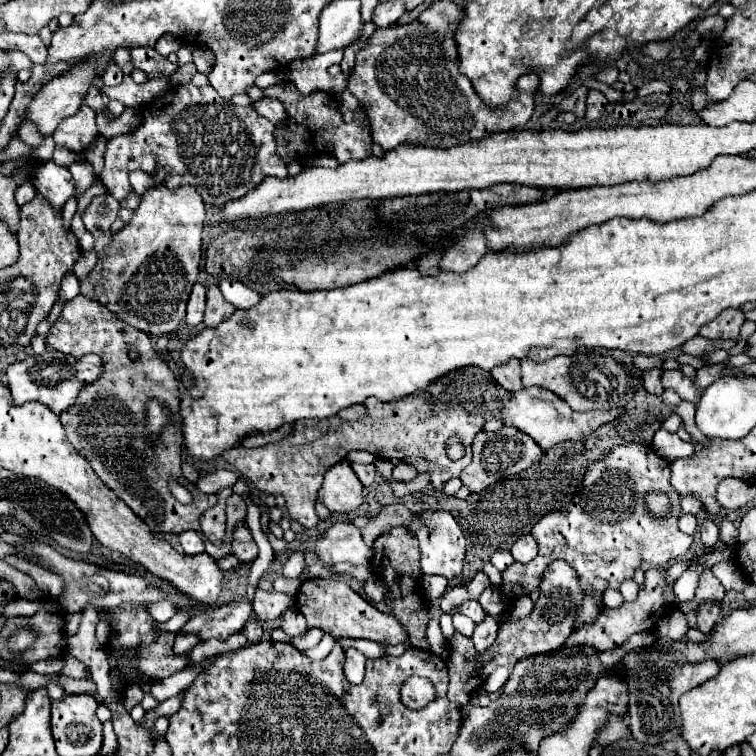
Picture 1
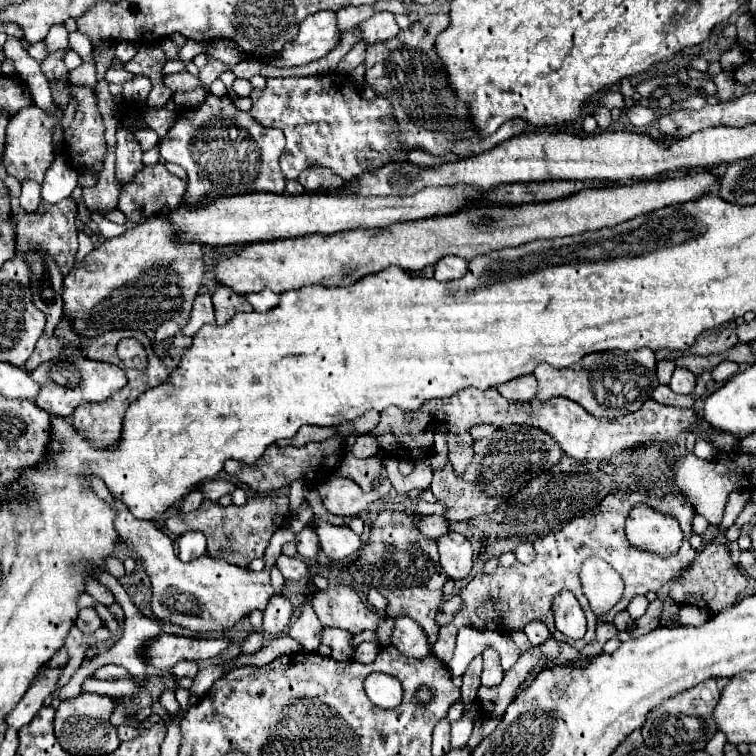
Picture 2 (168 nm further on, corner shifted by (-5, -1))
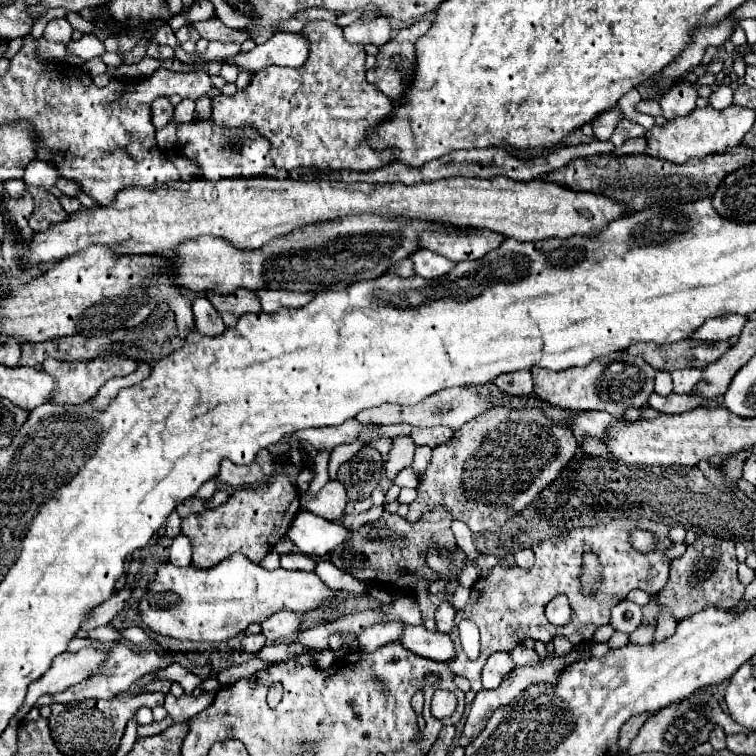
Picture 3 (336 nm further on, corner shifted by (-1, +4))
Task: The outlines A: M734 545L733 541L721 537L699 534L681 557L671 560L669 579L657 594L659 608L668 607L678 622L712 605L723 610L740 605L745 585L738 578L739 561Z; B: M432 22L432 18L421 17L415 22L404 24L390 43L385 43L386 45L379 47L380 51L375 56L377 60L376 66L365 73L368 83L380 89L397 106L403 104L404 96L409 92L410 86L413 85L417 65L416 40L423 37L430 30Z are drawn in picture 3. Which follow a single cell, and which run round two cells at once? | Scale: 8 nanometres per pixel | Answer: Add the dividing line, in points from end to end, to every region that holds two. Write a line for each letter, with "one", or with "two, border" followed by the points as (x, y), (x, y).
A: one
B: one

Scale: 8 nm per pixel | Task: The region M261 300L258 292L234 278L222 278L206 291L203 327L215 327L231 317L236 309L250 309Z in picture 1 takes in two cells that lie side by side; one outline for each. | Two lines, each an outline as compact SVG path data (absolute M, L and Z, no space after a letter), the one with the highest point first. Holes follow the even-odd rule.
M222 278L217 281L224 301L236 309L250 309L261 300L258 292L250 289L245 283L234 278Z
M217 282L206 291L206 307L202 321L203 327L215 327L226 321L236 311L234 305L224 301Z

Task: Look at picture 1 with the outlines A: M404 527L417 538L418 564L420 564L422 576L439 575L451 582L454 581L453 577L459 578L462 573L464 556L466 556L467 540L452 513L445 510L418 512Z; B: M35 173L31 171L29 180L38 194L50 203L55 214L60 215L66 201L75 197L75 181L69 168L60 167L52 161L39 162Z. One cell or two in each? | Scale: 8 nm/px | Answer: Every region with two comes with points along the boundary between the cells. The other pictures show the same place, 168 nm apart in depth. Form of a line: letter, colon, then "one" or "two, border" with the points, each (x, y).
A: one
B: one

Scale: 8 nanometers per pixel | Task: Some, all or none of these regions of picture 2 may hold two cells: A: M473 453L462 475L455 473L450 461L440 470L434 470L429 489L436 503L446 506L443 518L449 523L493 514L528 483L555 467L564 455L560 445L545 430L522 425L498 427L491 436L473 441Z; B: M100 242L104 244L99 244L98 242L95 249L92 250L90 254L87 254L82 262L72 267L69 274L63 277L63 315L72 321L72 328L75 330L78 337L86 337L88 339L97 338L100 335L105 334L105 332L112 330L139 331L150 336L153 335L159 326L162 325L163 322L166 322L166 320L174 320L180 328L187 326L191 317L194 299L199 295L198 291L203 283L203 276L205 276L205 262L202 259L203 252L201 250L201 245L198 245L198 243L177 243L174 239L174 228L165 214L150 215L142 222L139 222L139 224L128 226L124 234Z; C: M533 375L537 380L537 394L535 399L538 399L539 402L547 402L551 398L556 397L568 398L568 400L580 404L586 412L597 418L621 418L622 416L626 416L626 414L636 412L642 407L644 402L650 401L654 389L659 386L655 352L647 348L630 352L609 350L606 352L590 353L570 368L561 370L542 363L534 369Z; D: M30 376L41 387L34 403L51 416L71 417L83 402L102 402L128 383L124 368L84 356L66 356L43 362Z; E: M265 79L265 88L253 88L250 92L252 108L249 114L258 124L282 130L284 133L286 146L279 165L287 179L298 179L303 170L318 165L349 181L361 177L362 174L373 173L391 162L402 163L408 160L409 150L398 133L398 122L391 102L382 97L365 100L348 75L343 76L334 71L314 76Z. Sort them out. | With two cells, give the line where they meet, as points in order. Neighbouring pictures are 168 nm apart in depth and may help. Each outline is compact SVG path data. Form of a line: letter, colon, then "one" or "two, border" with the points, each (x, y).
A: one
B: one
C: one
D: one
E: one

